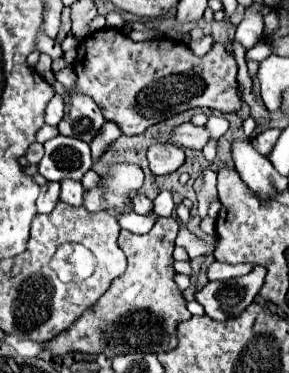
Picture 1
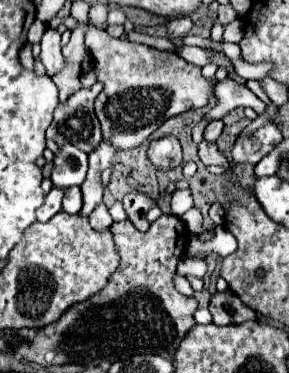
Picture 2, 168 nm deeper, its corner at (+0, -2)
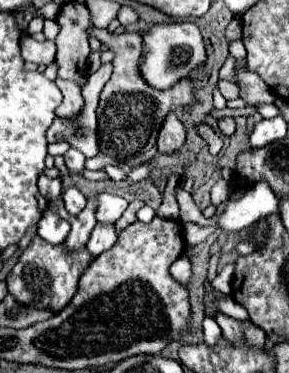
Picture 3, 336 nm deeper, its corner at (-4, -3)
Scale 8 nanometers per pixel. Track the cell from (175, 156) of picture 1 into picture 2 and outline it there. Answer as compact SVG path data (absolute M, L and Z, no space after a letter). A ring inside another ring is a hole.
M166 135L150 143L148 159L158 169L174 169L182 163L182 147L174 135Z

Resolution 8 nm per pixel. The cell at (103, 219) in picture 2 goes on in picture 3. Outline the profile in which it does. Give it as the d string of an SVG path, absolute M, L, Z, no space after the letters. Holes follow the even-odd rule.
M98 222L96 228L92 230L90 234L90 240L86 244L86 248L90 250L90 254L96 258L98 254L110 250L114 244L116 244L118 236L116 236L116 230L114 230L114 224L102 224Z

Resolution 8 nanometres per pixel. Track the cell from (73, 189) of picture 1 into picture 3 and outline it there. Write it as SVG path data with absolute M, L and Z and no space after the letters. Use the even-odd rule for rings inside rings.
M68 188L68 190L62 194L62 198L64 198L66 210L68 210L72 216L78 214L78 212L86 206L86 196L84 196L78 188Z

